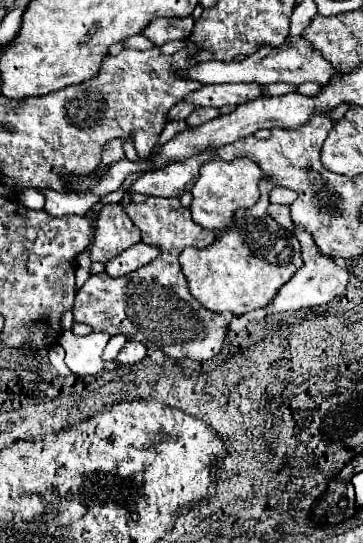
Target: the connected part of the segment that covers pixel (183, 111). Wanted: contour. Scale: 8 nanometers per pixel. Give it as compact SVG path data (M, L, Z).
M178 102L170 112L168 112L168 122L172 122L172 120L184 120L190 112L194 112L194 104L190 104L190 102Z

